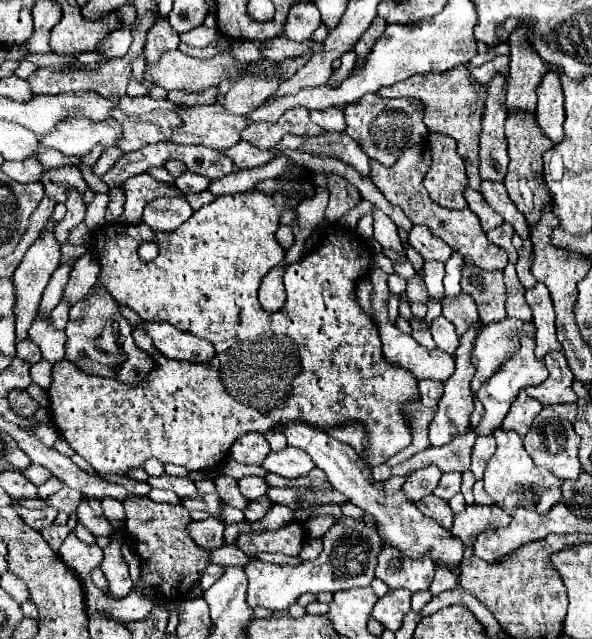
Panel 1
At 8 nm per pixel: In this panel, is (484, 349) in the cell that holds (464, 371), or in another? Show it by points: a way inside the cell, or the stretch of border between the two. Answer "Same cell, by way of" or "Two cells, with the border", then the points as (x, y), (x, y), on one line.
Two cells, with the border (475, 394), (471, 389), (471, 381), (476, 373), (472, 362), (472, 350), (474, 349), (480, 329)

